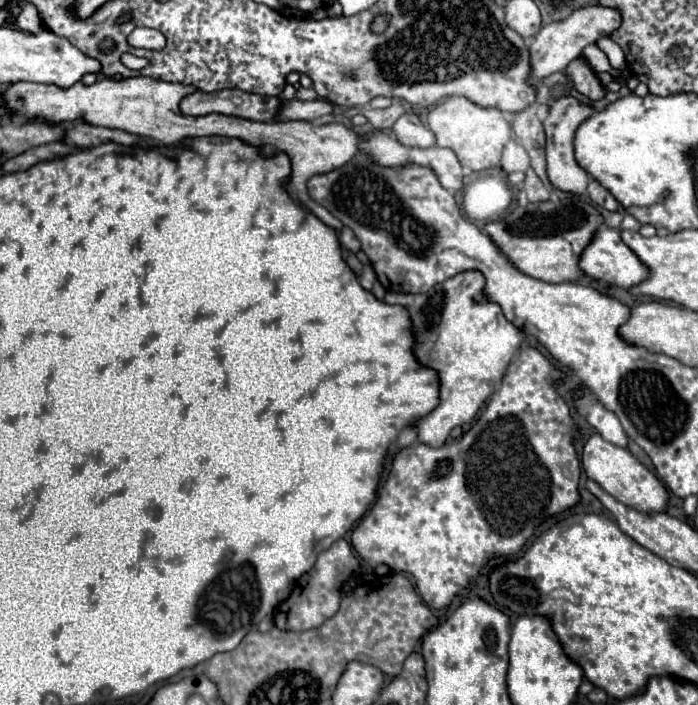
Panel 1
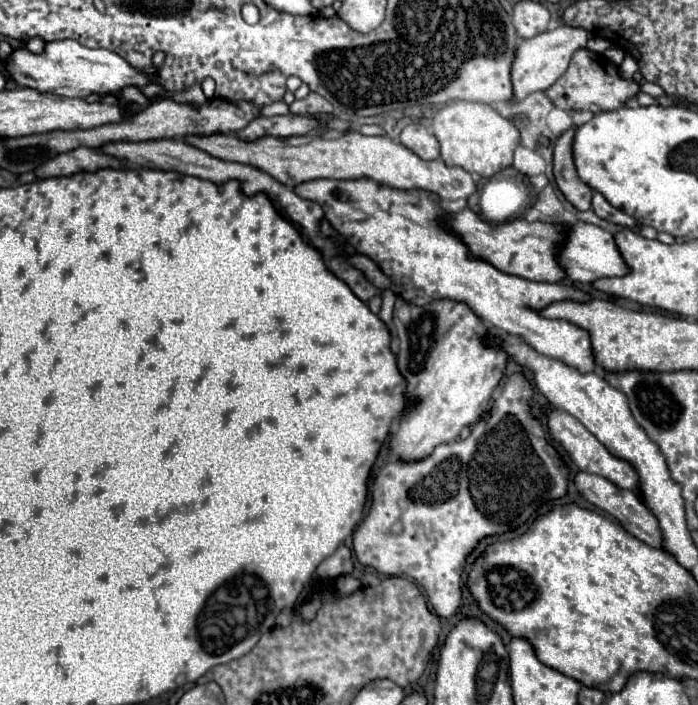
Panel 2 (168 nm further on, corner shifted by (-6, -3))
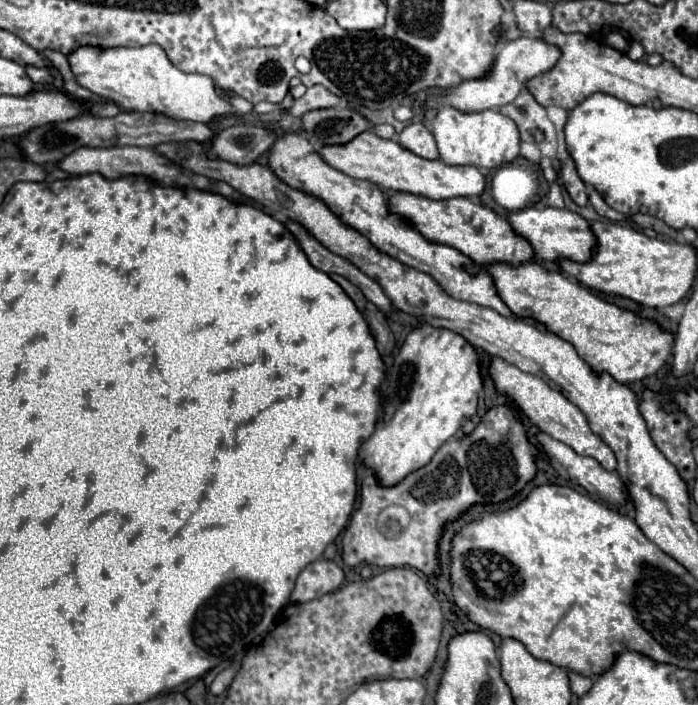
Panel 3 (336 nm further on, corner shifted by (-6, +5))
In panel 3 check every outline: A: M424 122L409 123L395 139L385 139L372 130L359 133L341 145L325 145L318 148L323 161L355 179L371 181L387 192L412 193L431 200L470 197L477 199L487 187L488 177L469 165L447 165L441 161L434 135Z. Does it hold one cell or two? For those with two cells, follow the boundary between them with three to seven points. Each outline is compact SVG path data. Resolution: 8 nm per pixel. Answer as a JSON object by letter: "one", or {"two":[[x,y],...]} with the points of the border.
{"A":{"two":[[395,139],[412,152],[424,158],[439,158]]}}

